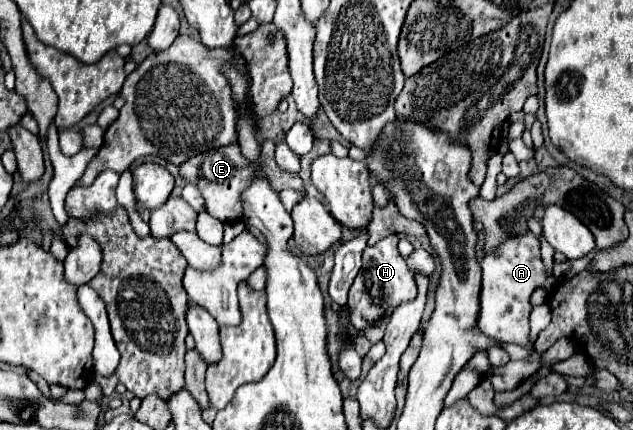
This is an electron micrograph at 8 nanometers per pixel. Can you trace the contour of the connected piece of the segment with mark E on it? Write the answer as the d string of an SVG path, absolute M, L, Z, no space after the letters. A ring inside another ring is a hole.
M236 143L228 145L228 147L218 147L218 149L210 149L206 153L200 153L188 161L184 161L180 165L180 175L190 181L196 183L198 189L204 195L206 201L206 211L220 219L222 223L226 221L236 221L242 217L242 203L240 203L240 193L252 183L252 173L254 169L250 167L250 163L242 157L240 147Z

